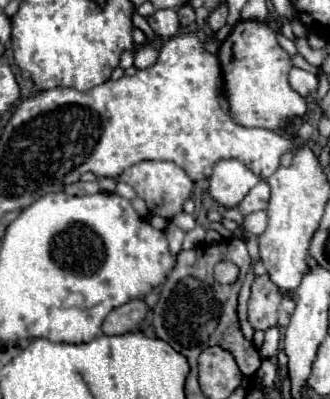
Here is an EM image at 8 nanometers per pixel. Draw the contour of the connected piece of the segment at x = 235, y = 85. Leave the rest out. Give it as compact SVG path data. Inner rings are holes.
M240 20L232 28L230 36L220 44L218 58L220 58L222 72L224 72L224 96L226 96L228 106L230 106L230 118L236 124L280 130L288 122L292 122L296 118L302 118L302 120L306 118L306 114L308 114L306 100L300 94L296 94L290 88L290 84L288 84L288 72L292 70L290 54L286 50L282 50L282 46L276 40L274 28L270 28L266 22L260 22L260 20Z

